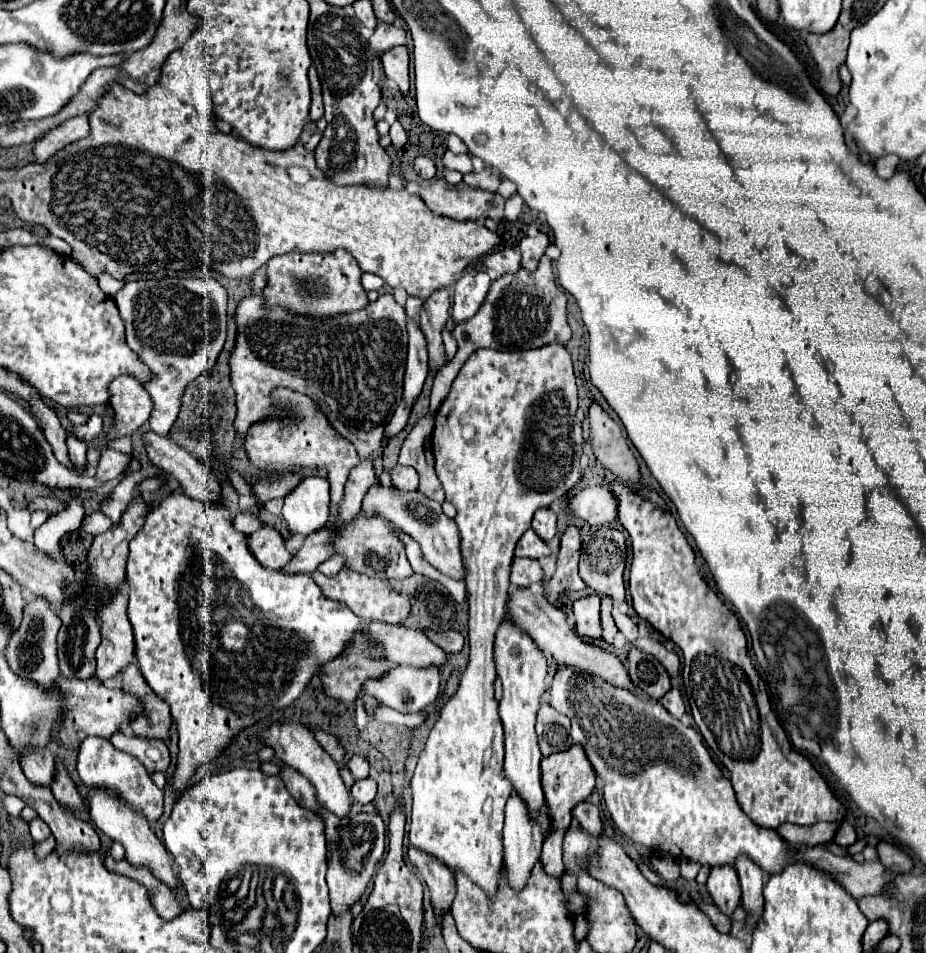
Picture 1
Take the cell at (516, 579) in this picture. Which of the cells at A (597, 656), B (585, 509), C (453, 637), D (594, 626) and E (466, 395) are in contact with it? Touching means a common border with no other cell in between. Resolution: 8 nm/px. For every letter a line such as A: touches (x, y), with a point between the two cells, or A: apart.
A: touches (526, 587)
B: apart
C: apart
D: apart
E: touches (510, 572)

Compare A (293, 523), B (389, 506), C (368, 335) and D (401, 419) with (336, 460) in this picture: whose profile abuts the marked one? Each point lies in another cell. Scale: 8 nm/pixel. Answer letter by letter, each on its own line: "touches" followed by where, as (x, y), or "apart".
A: touches (329, 488)
B: apart
C: touches (298, 416)
D: apart

